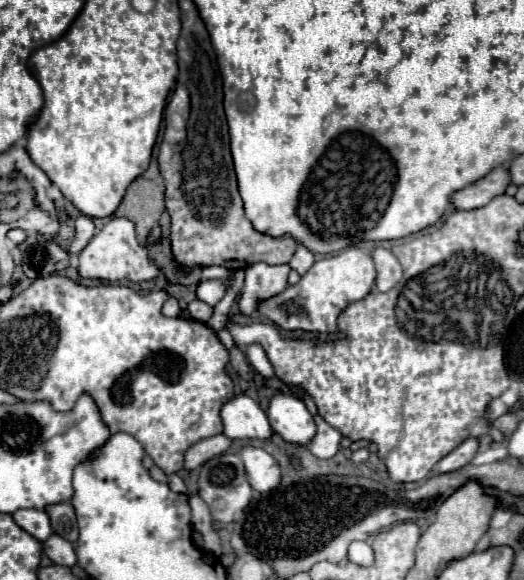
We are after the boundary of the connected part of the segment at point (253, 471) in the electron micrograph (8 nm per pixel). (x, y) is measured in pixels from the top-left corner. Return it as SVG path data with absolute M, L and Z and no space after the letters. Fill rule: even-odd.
M245 446L241 450L241 460L245 464L245 476L253 490L267 492L281 482L281 470L275 458L267 454L263 448Z

